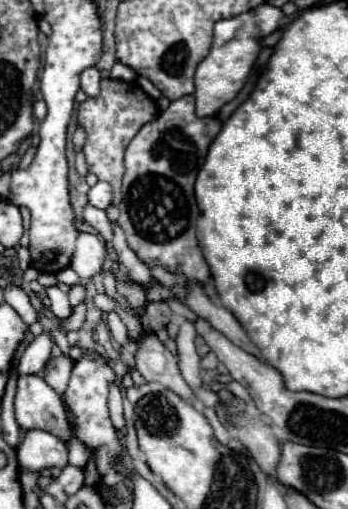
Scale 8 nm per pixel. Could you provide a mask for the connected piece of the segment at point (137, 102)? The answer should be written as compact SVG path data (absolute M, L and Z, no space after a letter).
M102 79L102 91L98 97L88 97L78 107L78 123L86 129L86 163L88 171L94 173L100 181L108 181L114 191L114 205L120 203L122 193L122 175L124 175L124 151L132 137L144 127L146 123L158 117L158 107L154 99L144 93L144 89L136 81L116 81L116 79Z

